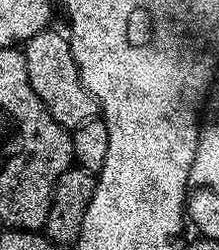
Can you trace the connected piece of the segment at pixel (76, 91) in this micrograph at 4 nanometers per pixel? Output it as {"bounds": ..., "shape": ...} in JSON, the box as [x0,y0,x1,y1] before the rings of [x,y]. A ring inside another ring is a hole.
{"bounds":[22,30,94,130],"shape":[[[52,30],[34,34],[34,38],[30,38],[27,44],[23,45],[22,51],[26,58],[26,74],[30,78],[34,94],[38,94],[38,102],[42,102],[46,110],[50,110],[50,118],[54,118],[54,122],[58,122],[67,130],[73,124],[86,119],[93,111],[94,105],[75,77],[65,37],[55,36],[56,34]]]}

